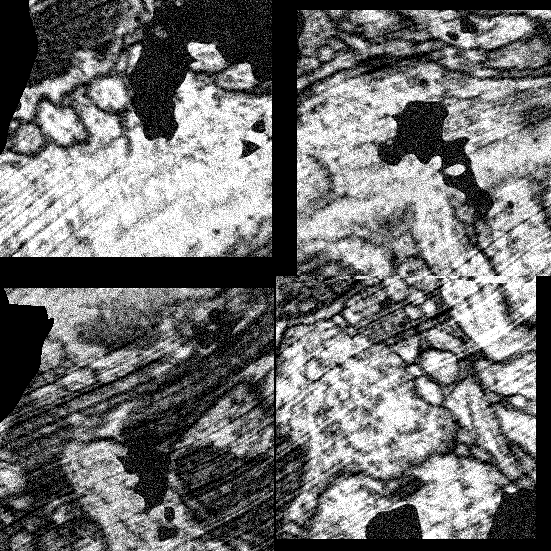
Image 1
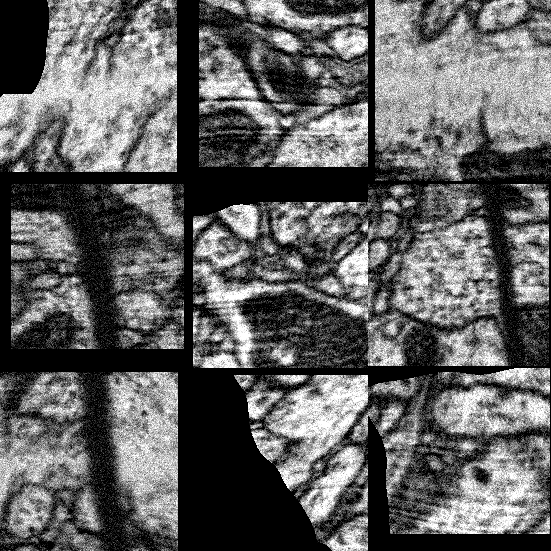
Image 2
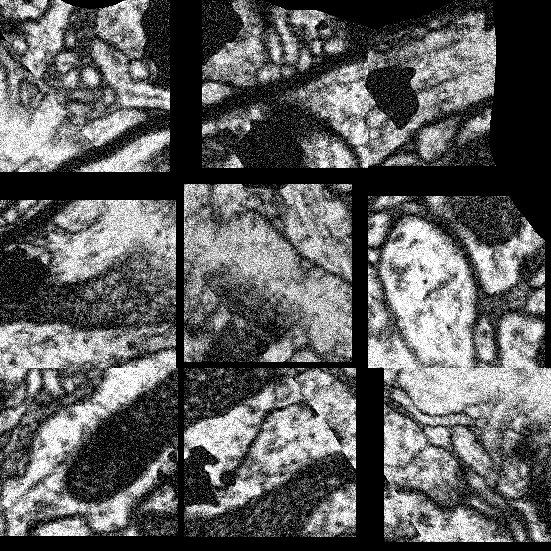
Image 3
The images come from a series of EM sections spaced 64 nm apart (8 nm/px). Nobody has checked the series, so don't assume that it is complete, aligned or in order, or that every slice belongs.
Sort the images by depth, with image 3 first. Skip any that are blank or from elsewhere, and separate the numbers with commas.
3, 1, 2

